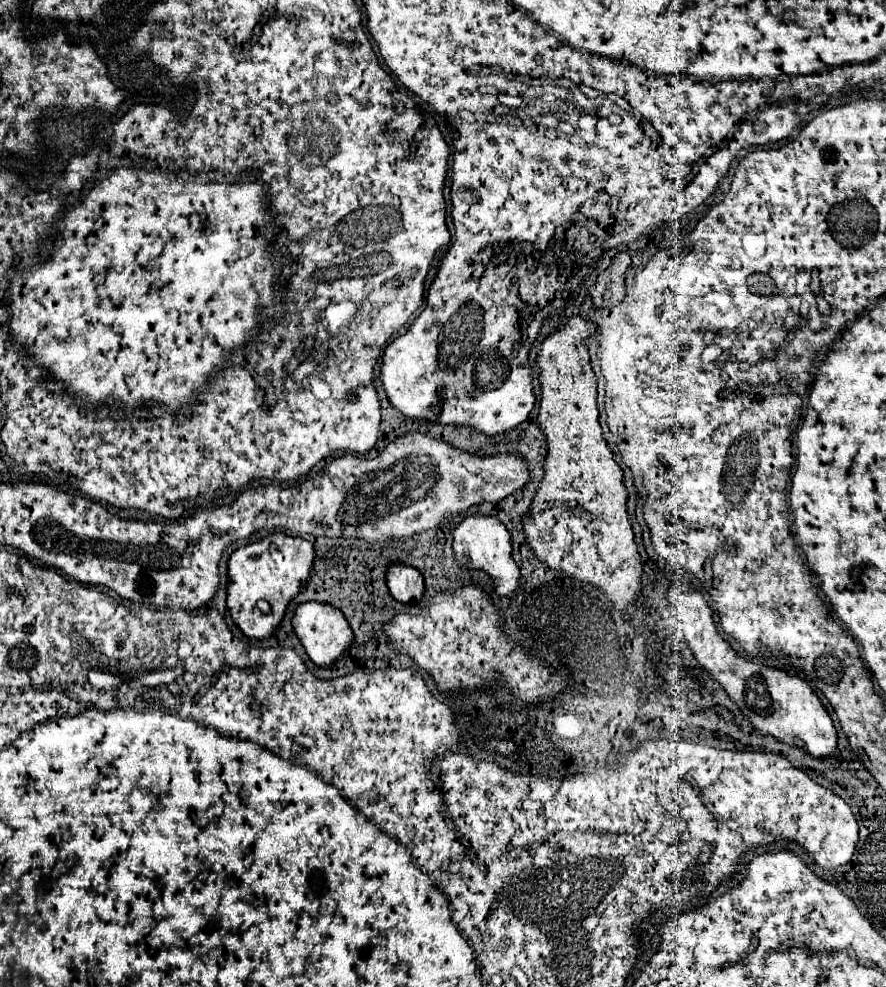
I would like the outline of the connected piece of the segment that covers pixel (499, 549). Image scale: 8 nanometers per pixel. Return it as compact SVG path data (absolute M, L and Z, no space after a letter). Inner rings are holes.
M470 515L452 531L452 537L454 537L454 557L456 557L458 565L472 569L472 571L484 571L492 579L494 593L498 597L508 597L518 589L520 569L518 569L516 561L512 559L510 533L496 517Z

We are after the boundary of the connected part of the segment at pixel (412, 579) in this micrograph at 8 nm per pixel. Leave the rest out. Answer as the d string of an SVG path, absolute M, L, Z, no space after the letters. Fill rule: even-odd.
M392 565L388 569L388 589L392 597L400 603L418 605L424 595L424 579L420 571L408 565Z

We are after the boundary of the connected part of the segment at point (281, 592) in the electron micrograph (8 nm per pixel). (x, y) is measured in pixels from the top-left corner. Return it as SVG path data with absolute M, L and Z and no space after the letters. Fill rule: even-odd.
M270 535L252 545L240 547L232 553L228 561L228 597L226 605L234 623L242 629L242 633L250 639L266 639L272 637L280 627L282 617L286 613L288 603L304 591L304 583L308 583L308 575L312 573L314 545L300 537L288 535ZM258 601L266 601L270 605L270 613L262 613L258 609Z

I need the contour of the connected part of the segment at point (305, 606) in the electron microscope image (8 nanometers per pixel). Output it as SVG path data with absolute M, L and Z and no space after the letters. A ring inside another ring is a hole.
M318 601L302 603L294 613L292 625L294 625L294 631L300 639L300 643L304 645L310 661L316 667L330 667L354 643L354 633L350 629L348 621L344 619L344 615L336 607L326 605L326 603L318 603Z

